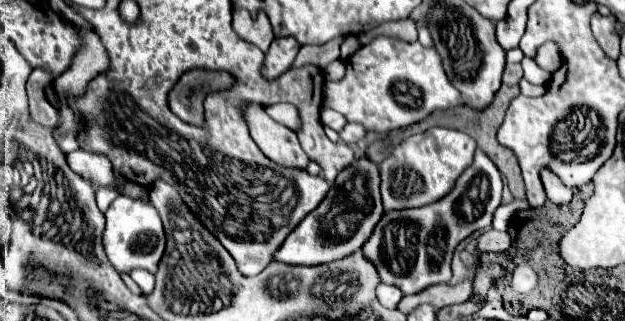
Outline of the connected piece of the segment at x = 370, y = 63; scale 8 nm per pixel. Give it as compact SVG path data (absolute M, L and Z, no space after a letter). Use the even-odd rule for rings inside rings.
M378 36L358 48L346 60L346 76L338 82L328 80L322 92L322 106L344 114L348 122L358 122L372 132L392 132L422 122L434 110L454 108L460 102L460 92L448 82L434 48L388 36Z

